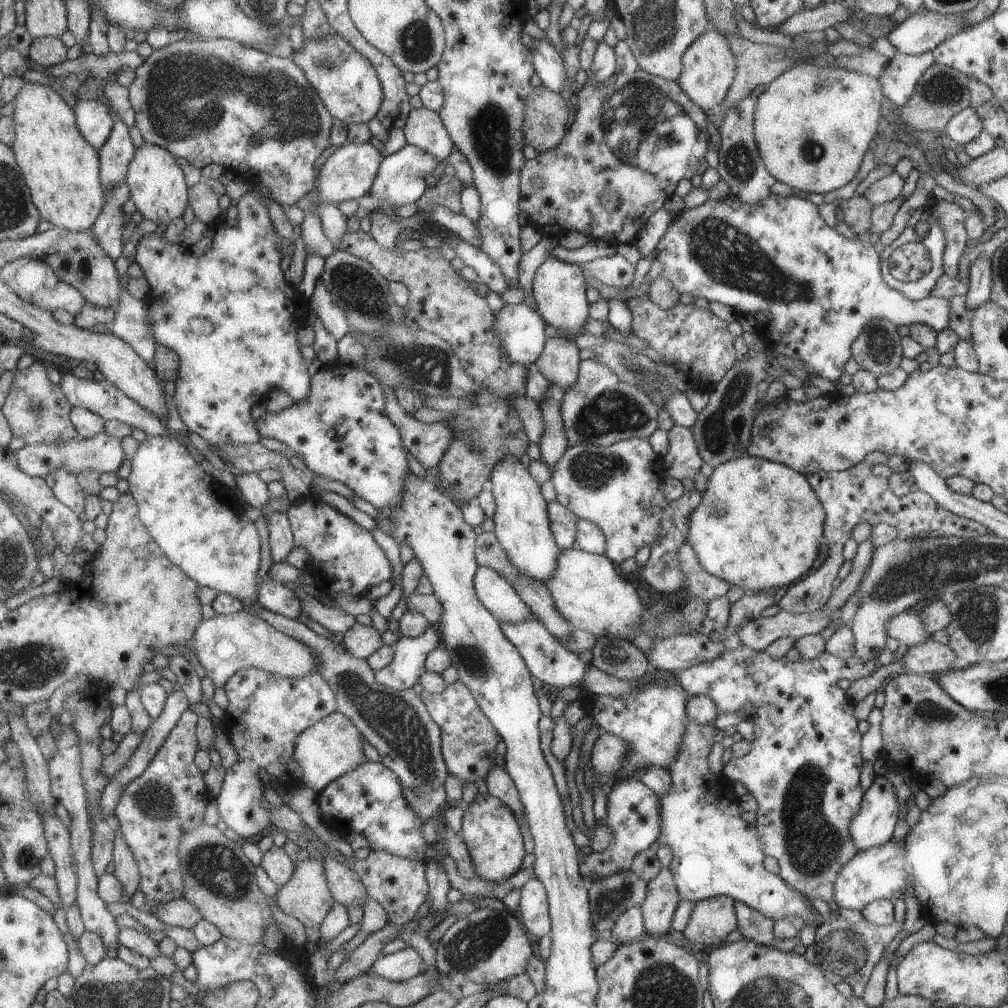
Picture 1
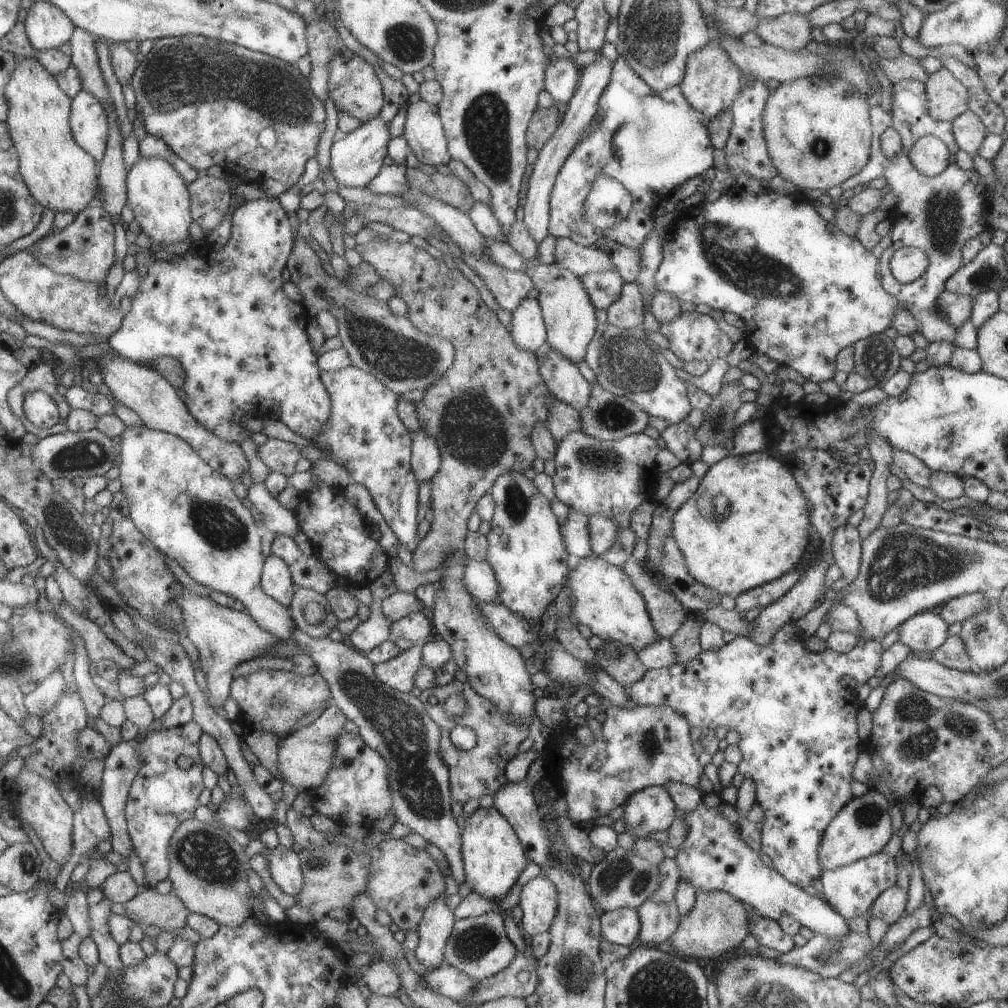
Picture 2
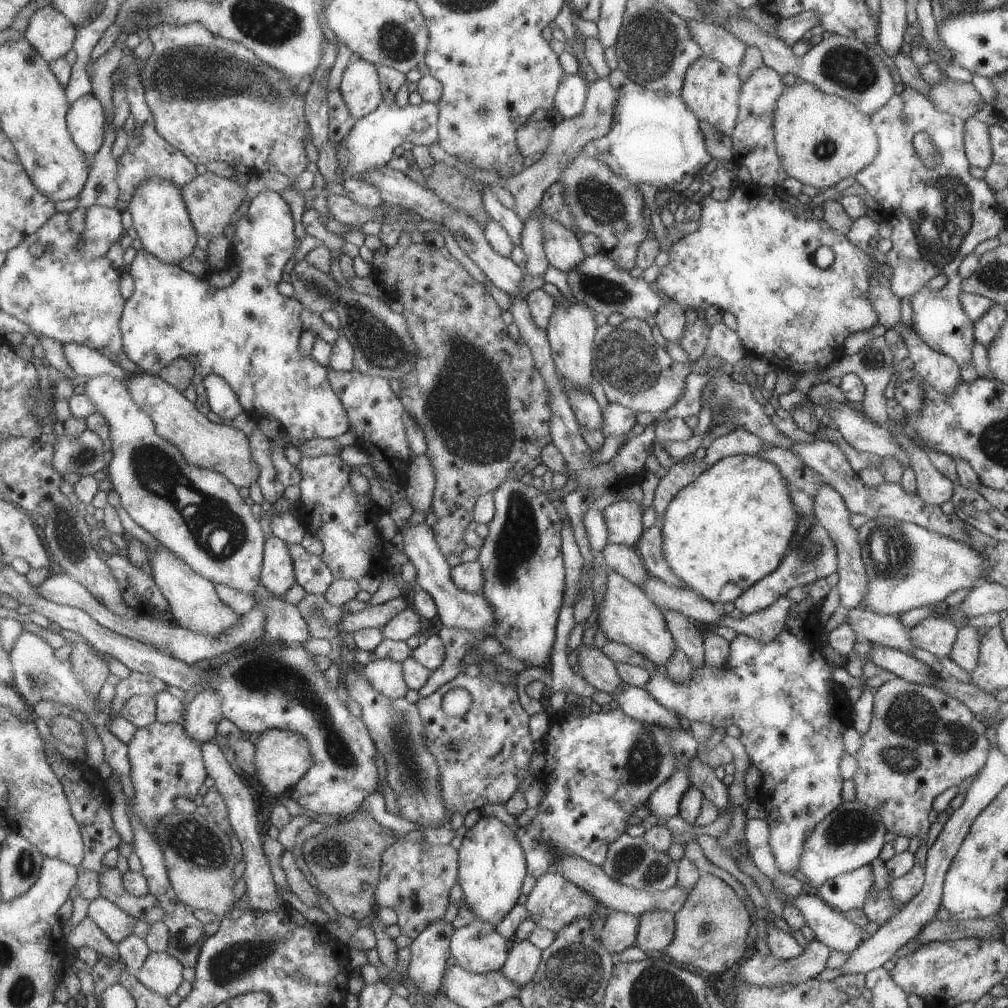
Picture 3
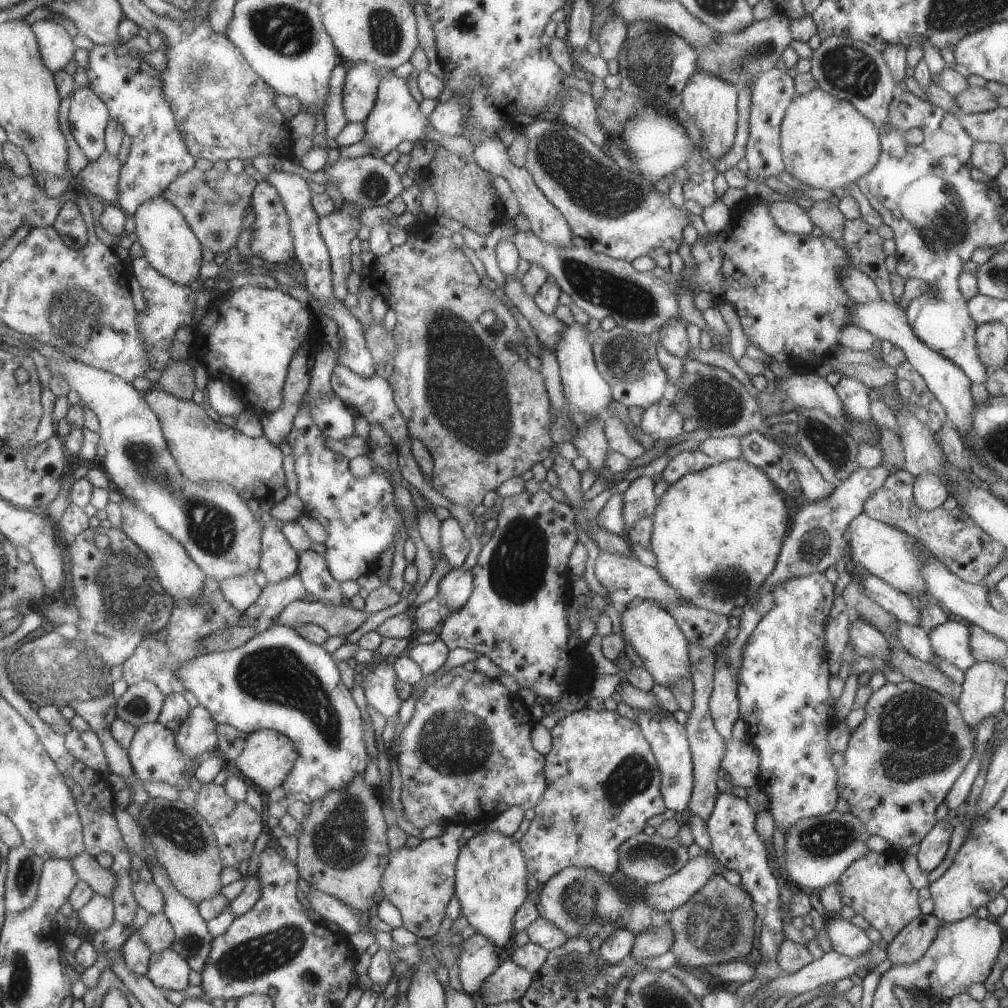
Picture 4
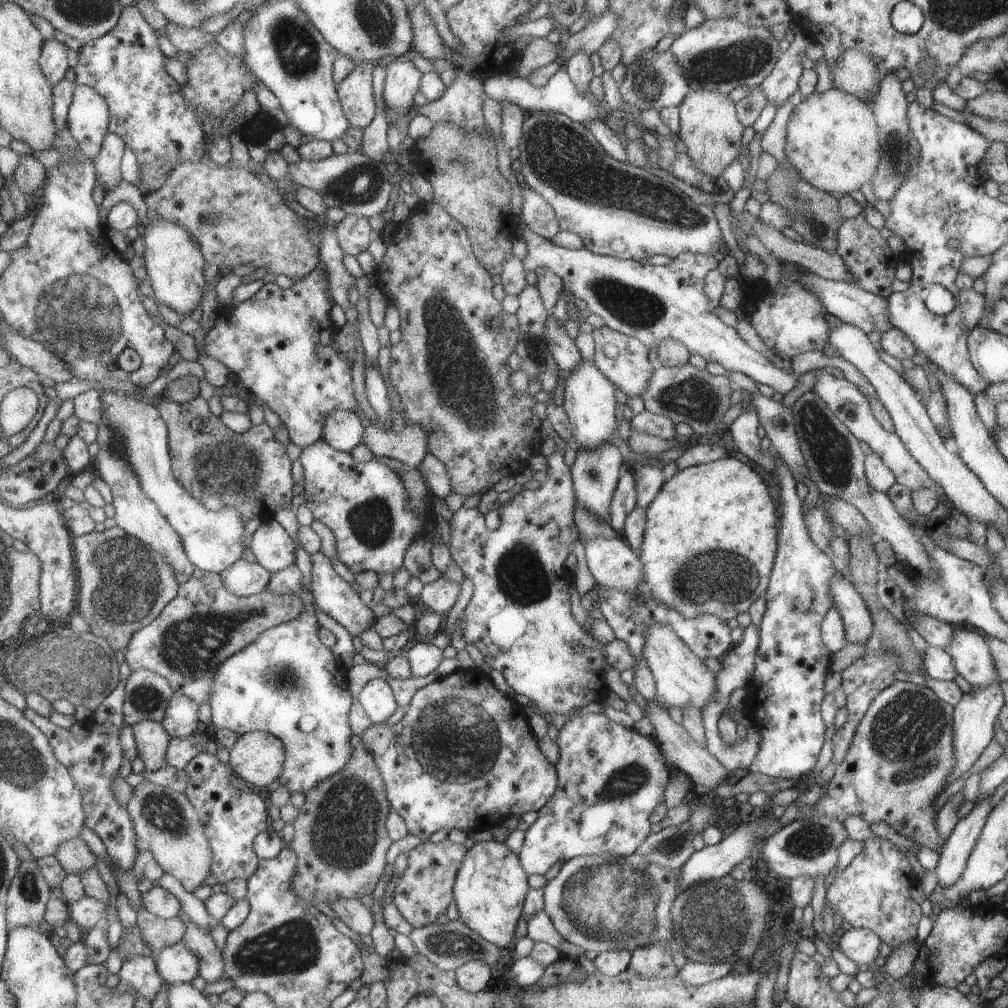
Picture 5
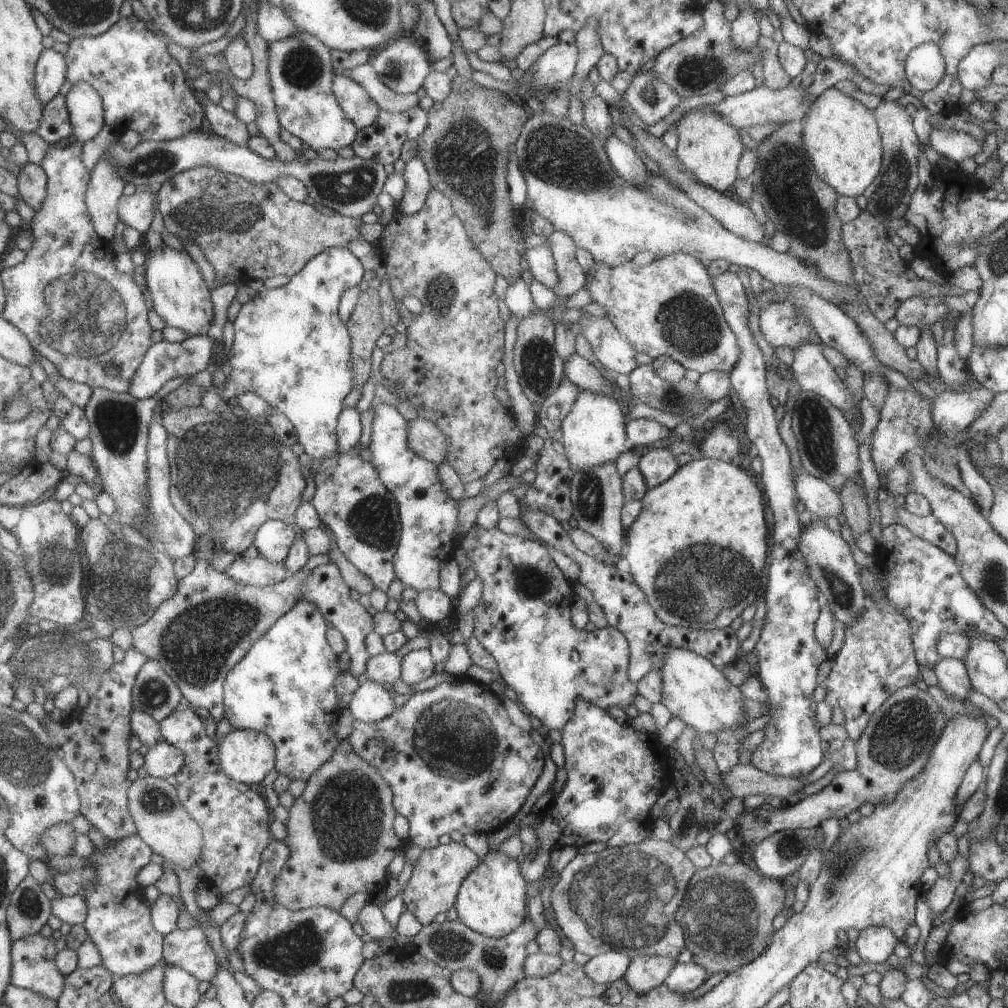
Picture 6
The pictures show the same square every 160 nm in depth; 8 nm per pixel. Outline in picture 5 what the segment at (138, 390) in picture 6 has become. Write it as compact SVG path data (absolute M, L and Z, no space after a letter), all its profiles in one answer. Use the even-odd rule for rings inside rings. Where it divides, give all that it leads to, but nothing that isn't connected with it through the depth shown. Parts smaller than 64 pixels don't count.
M313 269L305 278L293 283L288 289L282 289L275 283L266 283L262 285L255 294L253 294L247 300L233 303L232 308L227 308L225 305L221 312L217 312L216 319L213 325L209 328L209 331L204 334L205 337L205 356L214 358L221 364L225 365L228 370L228 374L233 374L239 382L243 385L245 390L249 390L250 394L257 396L264 406L270 408L279 417L279 420L283 426L287 429L288 438L290 442L303 448L308 444L313 444L317 439L325 439L329 446L332 446L338 451L350 452L350 450L360 442L363 434L363 425L361 425L360 416L355 414L356 400L353 397L353 382L351 382L351 366L347 364L343 356L333 350L331 347L331 338L336 332L336 327L329 318L329 311L333 305L329 288L328 288L328 276L323 269Z

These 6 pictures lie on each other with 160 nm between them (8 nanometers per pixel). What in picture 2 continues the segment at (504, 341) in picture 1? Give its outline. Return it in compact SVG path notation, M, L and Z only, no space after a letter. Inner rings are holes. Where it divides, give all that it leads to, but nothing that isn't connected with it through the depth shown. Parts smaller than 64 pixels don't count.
M521 299L510 314L512 341L519 350L534 354L546 342L546 328L537 299Z

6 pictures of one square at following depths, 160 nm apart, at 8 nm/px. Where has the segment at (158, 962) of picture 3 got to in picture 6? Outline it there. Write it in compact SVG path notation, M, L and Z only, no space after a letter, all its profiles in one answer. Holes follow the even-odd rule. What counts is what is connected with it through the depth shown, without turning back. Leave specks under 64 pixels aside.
M197 924L190 929L175 929L164 941L164 959L167 965L193 973L198 981L208 981L214 975L218 967L217 958Z

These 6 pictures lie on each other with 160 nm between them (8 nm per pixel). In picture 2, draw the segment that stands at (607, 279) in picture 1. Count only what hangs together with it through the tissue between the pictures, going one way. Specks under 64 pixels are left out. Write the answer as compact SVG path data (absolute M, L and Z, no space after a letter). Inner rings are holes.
M567 237L556 238L554 257L555 263L578 277L616 270L607 250L582 247Z

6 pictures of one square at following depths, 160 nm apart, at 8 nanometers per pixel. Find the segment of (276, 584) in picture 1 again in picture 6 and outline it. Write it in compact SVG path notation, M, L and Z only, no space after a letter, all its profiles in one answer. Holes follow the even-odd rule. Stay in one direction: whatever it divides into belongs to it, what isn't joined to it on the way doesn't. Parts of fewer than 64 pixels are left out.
M269 519L261 523L252 544L259 555L272 563L282 563L294 541L292 525Z

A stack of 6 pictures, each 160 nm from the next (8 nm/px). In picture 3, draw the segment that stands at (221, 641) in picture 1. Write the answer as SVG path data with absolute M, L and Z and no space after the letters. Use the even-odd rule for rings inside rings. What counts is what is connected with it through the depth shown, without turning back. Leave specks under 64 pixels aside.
M159 544L157 550L152 552L152 575L168 598L171 614L177 624L194 633L214 637L221 635L240 620L240 615L233 612L233 609L216 595L215 585L210 580L199 576L189 564L179 559L165 545ZM211 687L199 691L188 706L184 724L199 744L211 741L216 733L217 723L222 719L220 706L220 698Z

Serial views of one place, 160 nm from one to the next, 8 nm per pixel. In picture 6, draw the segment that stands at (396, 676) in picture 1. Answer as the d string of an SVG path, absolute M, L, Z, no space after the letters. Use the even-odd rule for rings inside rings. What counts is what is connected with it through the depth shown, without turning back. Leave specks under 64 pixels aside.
M367 679L360 685L354 685L354 693L352 694L347 706L357 721L364 723L374 723L382 718L388 717L396 708L393 705L392 696L377 681Z

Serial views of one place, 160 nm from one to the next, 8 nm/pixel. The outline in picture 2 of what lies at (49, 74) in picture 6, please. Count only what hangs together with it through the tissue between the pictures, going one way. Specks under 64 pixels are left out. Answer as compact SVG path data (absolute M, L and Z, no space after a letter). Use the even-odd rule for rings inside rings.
M34 1L27 10L25 23L29 38L39 51L69 43L77 27L64 10L47 1Z

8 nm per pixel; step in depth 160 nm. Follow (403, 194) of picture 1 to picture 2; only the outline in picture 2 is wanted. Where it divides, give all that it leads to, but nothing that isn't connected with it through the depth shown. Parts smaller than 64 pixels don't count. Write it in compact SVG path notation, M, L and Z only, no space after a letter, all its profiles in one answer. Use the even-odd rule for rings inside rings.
M393 162L391 165L382 164L379 174L373 177L367 187L373 194L403 195L408 192L408 180L406 179L406 166Z

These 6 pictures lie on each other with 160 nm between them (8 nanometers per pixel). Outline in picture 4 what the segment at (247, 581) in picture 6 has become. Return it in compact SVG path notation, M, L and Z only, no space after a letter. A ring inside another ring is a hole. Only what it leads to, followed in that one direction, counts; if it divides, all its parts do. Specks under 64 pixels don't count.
M225 577L218 582L220 593L242 613L258 596L260 589L252 577Z

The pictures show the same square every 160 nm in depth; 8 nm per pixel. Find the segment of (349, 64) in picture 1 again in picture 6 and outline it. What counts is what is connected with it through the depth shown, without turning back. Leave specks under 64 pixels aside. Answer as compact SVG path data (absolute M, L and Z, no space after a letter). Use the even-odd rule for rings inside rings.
M334 74L332 93L345 116L357 129L365 128L375 122L379 108L358 82L343 74Z

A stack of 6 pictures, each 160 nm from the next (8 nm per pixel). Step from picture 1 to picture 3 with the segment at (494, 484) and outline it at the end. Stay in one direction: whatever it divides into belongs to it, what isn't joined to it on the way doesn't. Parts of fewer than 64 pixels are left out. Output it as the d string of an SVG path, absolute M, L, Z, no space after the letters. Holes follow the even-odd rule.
M505 479L495 489L493 494L494 515L492 519L486 524L488 526L488 534L484 538L481 548L478 550L478 563L482 566L482 573L484 576L483 588L481 594L485 597L485 600L494 609L495 632L493 638L495 638L501 645L511 652L511 656L524 660L530 667L545 666L546 660L550 658L551 649L554 647L555 625L558 619L559 609L562 607L561 595L563 594L563 557L561 556L561 537L560 530L562 527L561 517L557 514L553 506L547 500L543 490L535 488L529 484L523 484L519 479Z

